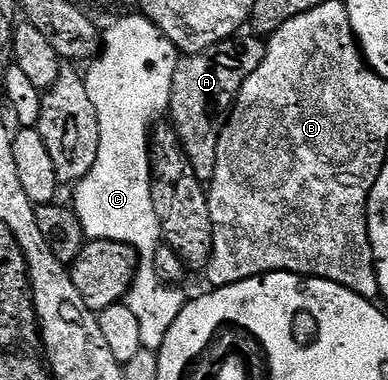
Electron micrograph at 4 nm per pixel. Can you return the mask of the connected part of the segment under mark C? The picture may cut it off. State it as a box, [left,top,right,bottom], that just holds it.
[72,16,188,351]

